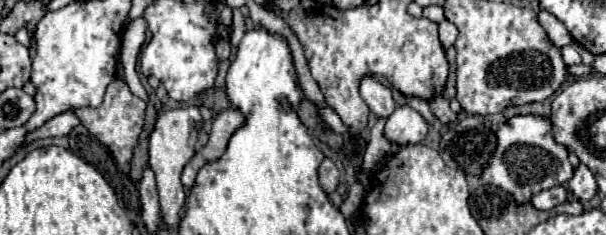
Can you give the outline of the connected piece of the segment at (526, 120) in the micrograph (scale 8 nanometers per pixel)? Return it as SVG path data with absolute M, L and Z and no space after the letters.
M527 114L509 118L497 130L497 148L493 150L491 160L479 174L479 180L483 184L497 186L509 192L519 206L529 204L531 196L541 190L549 190L553 186L569 182L573 176L573 166L569 164L567 148L555 142L551 130L553 130L551 120L545 116Z

